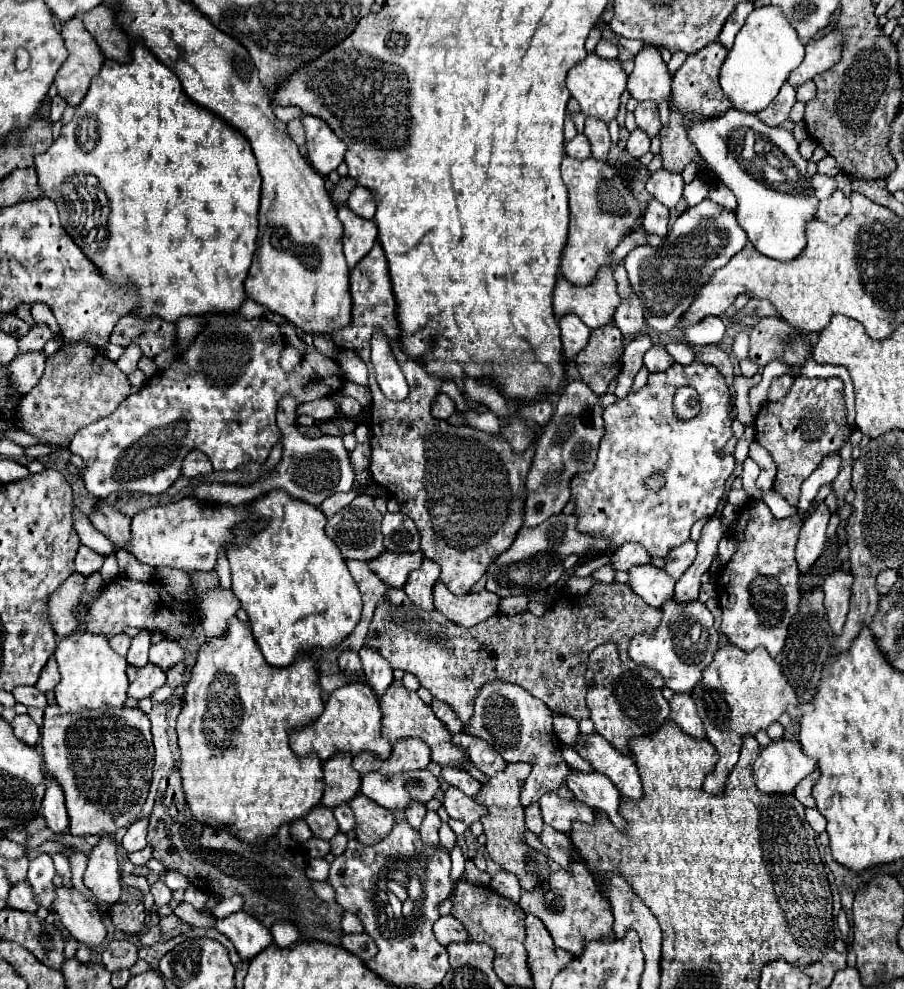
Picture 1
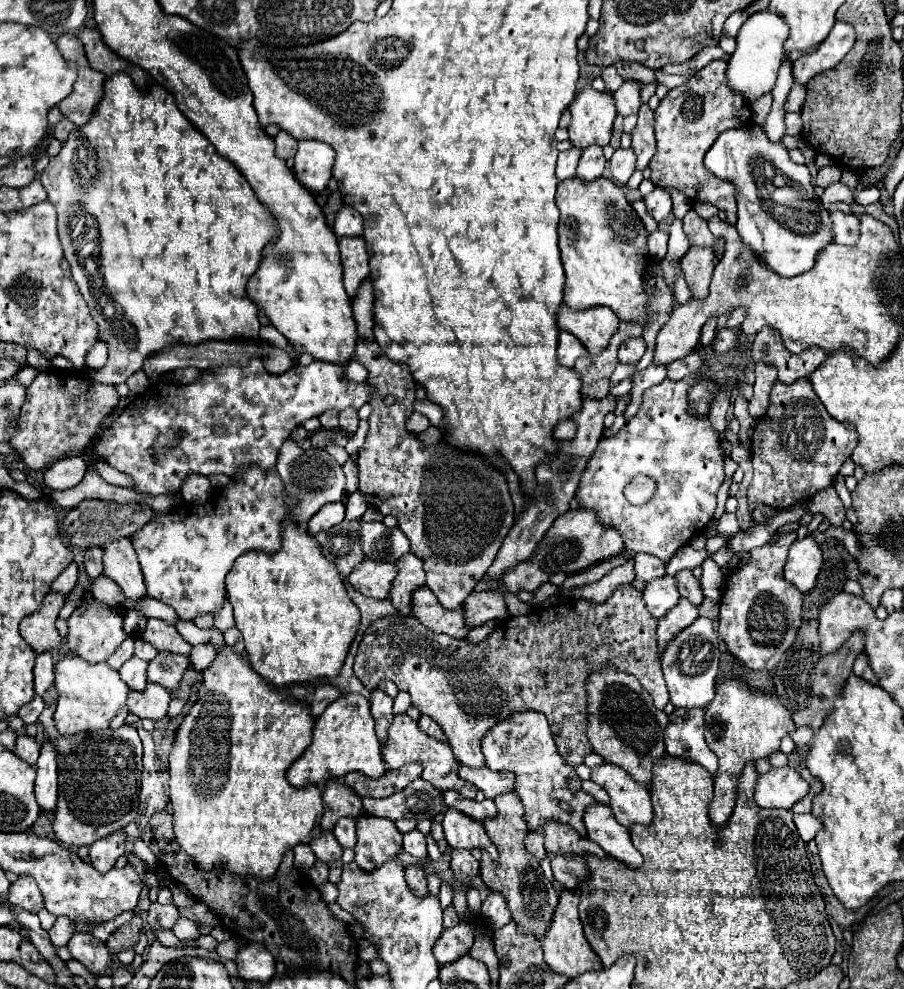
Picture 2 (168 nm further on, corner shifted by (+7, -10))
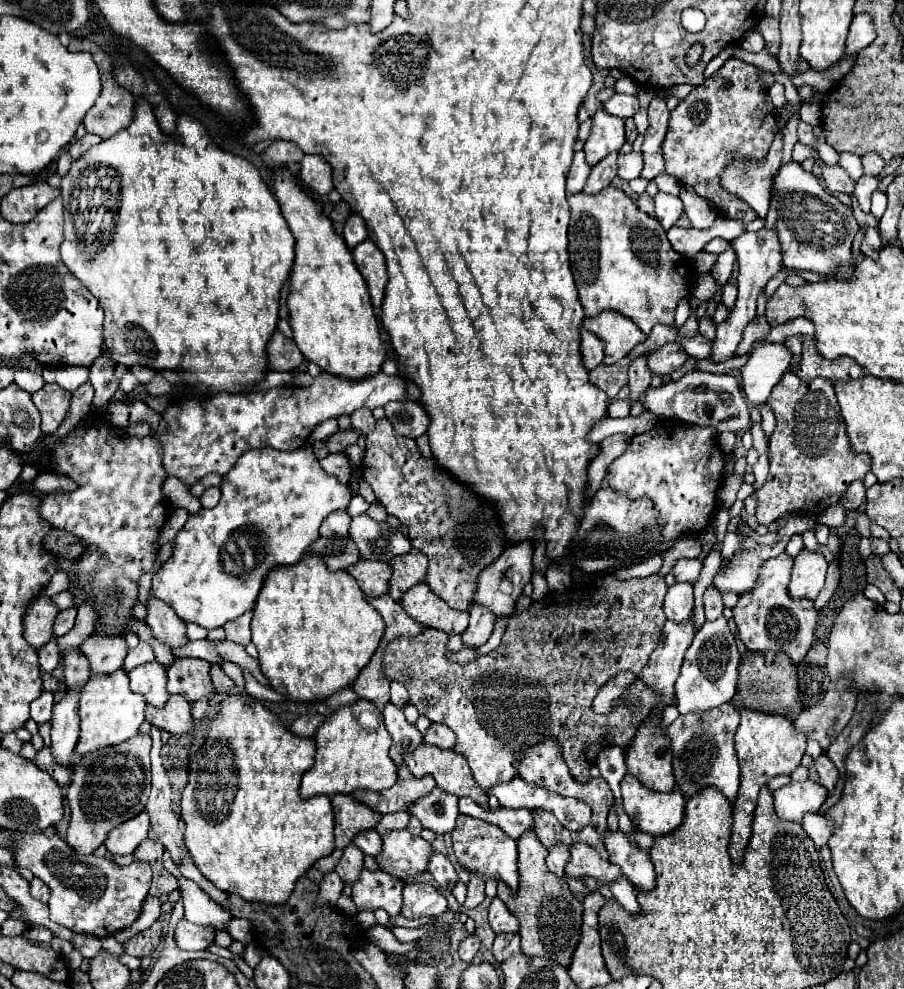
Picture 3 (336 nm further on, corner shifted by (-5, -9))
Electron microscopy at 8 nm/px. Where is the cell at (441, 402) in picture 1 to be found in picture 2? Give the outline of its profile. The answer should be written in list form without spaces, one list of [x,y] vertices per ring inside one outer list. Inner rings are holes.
[[[412,413],[410,419],[408,419],[408,423],[406,423],[406,427],[412,433],[422,433],[422,431],[426,431],[430,427],[430,421],[422,413]]]

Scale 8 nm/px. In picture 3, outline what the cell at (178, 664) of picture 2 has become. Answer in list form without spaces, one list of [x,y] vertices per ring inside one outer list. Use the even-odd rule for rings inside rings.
[[[176,658],[168,668],[168,692],[184,696],[188,702],[212,698],[216,690],[210,680],[210,664],[200,658]]]

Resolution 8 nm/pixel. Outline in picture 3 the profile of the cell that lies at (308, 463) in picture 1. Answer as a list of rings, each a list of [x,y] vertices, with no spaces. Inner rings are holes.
[[[328,454],[324,460],[320,460],[322,468],[328,472],[328,474],[334,474],[338,476],[340,482],[350,482],[352,478],[352,464],[350,460],[346,458],[346,454]]]

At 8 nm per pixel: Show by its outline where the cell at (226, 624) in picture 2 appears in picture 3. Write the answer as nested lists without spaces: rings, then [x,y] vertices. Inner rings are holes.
[[[246,612],[242,618],[236,618],[234,622],[224,624],[226,640],[236,642],[240,646],[248,646],[250,644],[250,620],[252,620],[252,612]]]

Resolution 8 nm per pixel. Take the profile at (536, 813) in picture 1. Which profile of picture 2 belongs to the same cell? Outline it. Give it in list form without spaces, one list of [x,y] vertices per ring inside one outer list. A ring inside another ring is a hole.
[[[528,831],[524,843],[526,843],[526,849],[528,849],[536,859],[544,859],[544,857],[546,857],[544,841],[542,841],[542,831]]]

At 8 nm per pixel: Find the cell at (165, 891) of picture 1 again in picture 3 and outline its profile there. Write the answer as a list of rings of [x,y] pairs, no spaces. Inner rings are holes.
[[[180,920],[174,936],[176,936],[176,944],[182,950],[206,950],[210,944],[214,944],[216,930],[190,924],[188,920]]]

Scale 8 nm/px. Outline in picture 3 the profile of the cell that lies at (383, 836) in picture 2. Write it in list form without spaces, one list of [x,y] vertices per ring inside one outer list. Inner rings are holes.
[[[394,830],[384,838],[378,864],[384,872],[396,878],[414,878],[428,870],[430,854],[434,854],[430,842],[420,836],[412,836],[408,830]]]

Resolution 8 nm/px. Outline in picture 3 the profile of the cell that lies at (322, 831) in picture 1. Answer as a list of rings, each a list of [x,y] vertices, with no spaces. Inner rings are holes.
[[[354,844],[346,846],[344,856],[336,866],[336,872],[342,878],[342,882],[354,884],[358,880],[358,874],[362,872],[362,868],[364,868],[364,854]]]

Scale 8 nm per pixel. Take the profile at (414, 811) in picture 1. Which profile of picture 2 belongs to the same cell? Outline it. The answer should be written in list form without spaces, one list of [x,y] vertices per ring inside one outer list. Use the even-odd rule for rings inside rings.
[[[412,829],[408,833],[404,833],[404,851],[408,851],[412,857],[426,861],[428,853],[426,853],[426,839],[418,829]]]

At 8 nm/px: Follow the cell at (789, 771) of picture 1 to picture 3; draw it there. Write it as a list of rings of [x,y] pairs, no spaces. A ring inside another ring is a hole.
[[[790,782],[774,792],[774,810],[778,818],[802,822],[806,814],[816,812],[826,800],[826,788],[818,782]]]

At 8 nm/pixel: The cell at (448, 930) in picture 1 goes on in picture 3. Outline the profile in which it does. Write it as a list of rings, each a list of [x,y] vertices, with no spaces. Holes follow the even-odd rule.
[[[472,934],[472,936],[468,936],[466,940],[462,940],[460,942],[460,958],[464,960],[464,962],[472,962],[474,960],[474,956],[476,956],[476,952],[478,952],[478,948],[480,948],[480,940],[478,940],[478,936],[476,934]]]

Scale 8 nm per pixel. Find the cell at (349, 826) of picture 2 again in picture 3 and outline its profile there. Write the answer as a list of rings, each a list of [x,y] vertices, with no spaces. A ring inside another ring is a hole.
[[[366,830],[366,832],[360,832],[354,840],[354,844],[368,856],[376,858],[380,852],[382,852],[382,838],[376,830]]]

